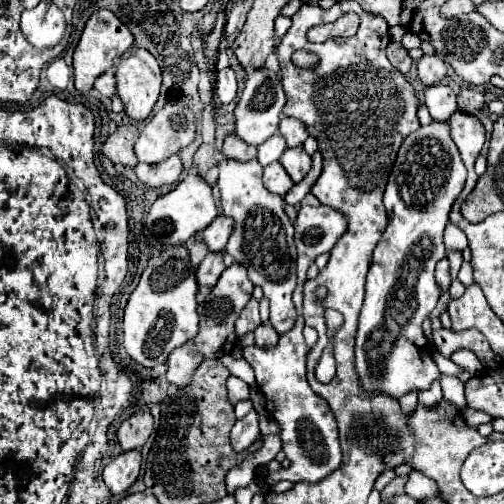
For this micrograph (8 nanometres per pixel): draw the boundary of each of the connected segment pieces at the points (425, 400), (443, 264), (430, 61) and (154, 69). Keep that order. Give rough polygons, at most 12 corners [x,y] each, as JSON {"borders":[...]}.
{"borders":[[[435,380],[429,390],[419,392],[419,402],[425,406],[439,404],[441,384]],[[447,258],[437,262],[435,280],[441,294],[449,290],[449,262]],[[423,54],[417,64],[425,86],[447,78],[441,54]],[[143,48],[117,64],[125,114],[141,122],[157,102],[161,68]]]}

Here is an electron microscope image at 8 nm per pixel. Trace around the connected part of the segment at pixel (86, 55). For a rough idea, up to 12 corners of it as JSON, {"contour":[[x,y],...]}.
{"contour":[[97,10],[73,54],[75,88],[95,78],[131,46],[127,26]]}

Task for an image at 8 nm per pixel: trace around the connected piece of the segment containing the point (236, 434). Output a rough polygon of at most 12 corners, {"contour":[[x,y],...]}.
{"contour":[[251,410],[231,430],[235,452],[259,438],[257,414]]}

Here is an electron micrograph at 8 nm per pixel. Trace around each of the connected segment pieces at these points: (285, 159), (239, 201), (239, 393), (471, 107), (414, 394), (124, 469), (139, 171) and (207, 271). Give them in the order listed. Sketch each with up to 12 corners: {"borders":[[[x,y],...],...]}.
{"borders":[[[303,146],[285,148],[279,162],[293,182],[301,182],[311,168]],[[257,160],[219,162],[225,248],[295,324],[295,230]],[[231,376],[227,380],[227,398],[233,406],[249,400],[249,386]],[[461,86],[459,110],[473,114],[485,106],[485,94]],[[417,390],[405,394],[399,399],[401,410],[411,414],[418,404]],[[129,450],[105,466],[103,480],[121,494],[137,480],[141,452]],[[179,156],[159,164],[137,164],[137,178],[151,188],[175,184]],[[223,252],[207,254],[199,264],[199,286],[217,284],[225,270]]]}

